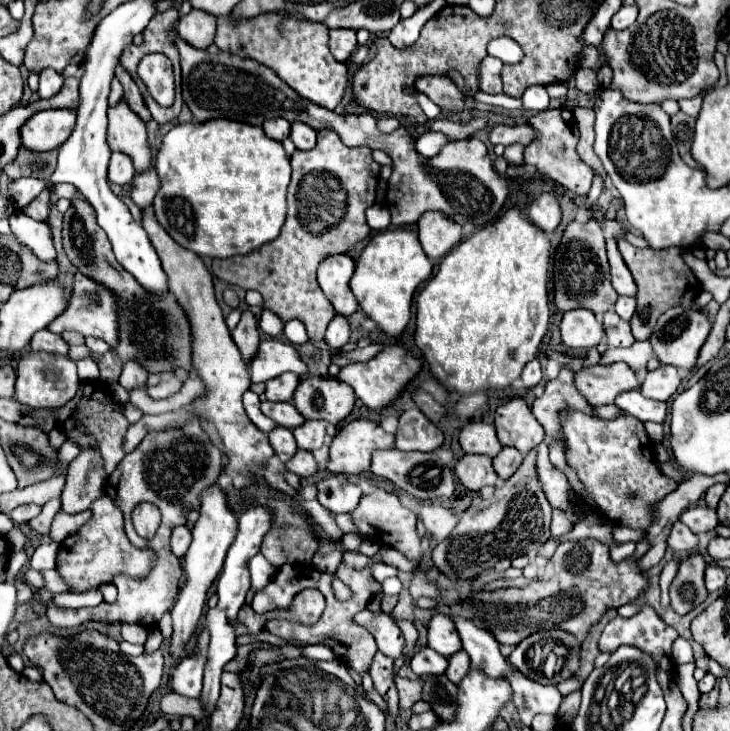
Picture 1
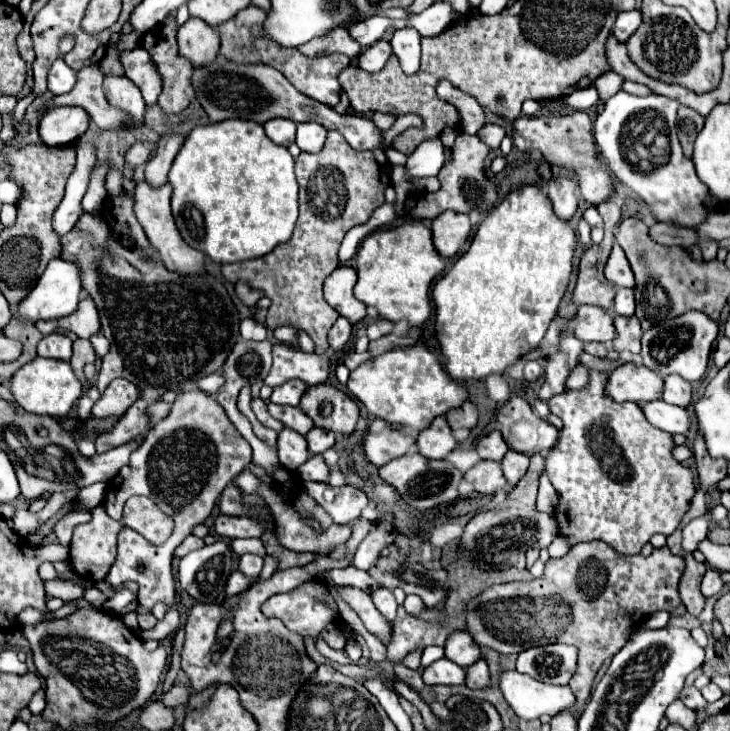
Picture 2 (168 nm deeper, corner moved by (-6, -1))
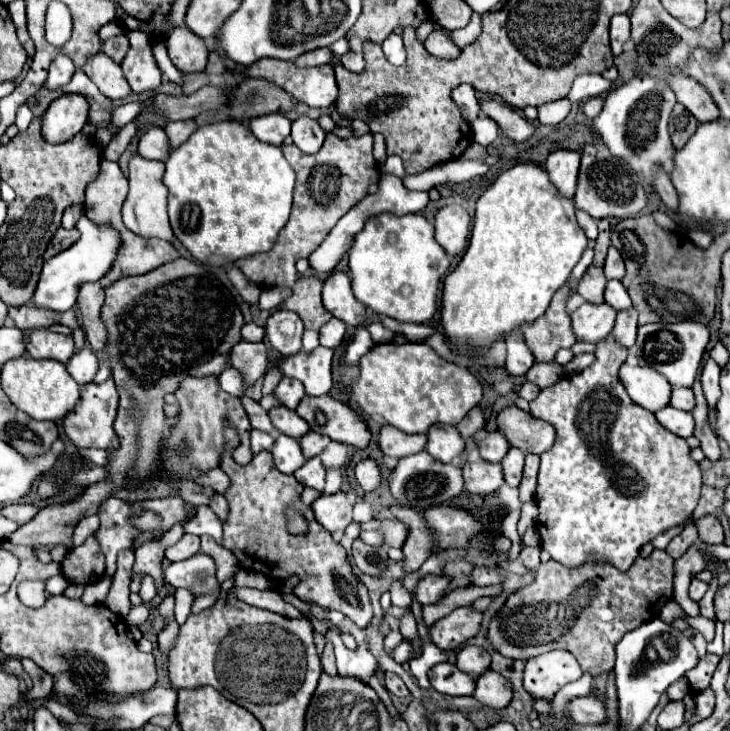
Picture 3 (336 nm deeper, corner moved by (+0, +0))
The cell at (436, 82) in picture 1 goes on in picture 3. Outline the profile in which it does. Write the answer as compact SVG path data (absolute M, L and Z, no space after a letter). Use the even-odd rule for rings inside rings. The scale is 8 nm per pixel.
M461 83L451 91L453 101L457 103L457 107L461 109L461 115L467 123L475 121L475 117L479 117L481 107L479 107L479 99L475 95L475 89L469 83Z

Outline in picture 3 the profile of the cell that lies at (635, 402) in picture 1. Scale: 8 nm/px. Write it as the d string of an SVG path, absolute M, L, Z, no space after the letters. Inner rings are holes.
M667 405L667 407L659 409L659 411L655 413L655 417L657 417L657 421L659 421L665 429L669 429L671 433L675 433L675 435L679 435L679 437L683 437L683 439L687 439L687 437L693 435L695 423L693 423L693 415L691 415L689 411L679 411L679 409Z

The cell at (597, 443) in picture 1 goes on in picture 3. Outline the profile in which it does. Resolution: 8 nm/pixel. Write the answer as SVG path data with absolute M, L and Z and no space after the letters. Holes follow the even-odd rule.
M607 337L605 341L597 343L597 351L595 351L595 363L589 365L587 369L575 373L575 375L565 375L561 377L559 383L555 383L553 387L549 389L543 389L539 393L539 397L535 401L531 401L531 415L537 417L537 419L543 419L547 423L551 423L557 431L557 439L555 439L555 445L545 451L541 455L541 467L539 467L539 481L537 481L537 493L535 493L535 501L539 505L539 521L537 521L537 531L541 535L541 547L551 555L551 559L563 563L563 565L571 565L571 567L577 567L577 565L583 565L591 555L595 559L603 559L603 561L609 561L611 565L615 565L619 571L627 571L631 567L631 563L635 561L635 557L639 555L639 549L649 543L651 539L655 539L657 535L677 527L677 525L683 525L691 519L691 513L699 501L699 491L701 491L701 471L699 471L699 465L689 457L689 447L685 443L685 439L673 435L671 431L667 431L665 427L661 427L657 421L655 421L655 415L643 407L639 407L637 403L631 401L631 397L627 395L627 391L623 389L623 385L619 383L619 377L617 377L617 371L619 367L625 363L627 359L627 349L621 347L619 343L613 343L615 339L613 337Z

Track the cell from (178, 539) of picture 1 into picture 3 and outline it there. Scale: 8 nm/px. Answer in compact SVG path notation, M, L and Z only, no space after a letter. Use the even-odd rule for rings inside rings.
M183 535L173 547L165 551L165 557L169 561L183 561L199 551L199 537L197 535Z

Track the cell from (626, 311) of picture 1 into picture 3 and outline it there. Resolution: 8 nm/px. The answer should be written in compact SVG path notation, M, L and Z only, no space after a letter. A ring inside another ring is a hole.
M607 281L605 287L605 303L609 303L615 311L623 311L623 309L631 309L631 299L625 291L625 287L621 285L621 281Z

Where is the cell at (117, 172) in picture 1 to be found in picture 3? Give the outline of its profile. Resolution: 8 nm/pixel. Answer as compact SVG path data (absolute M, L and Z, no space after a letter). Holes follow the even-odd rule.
M149 127L141 135L139 145L137 145L137 153L145 159L165 159L167 149L169 149L169 143L161 127Z

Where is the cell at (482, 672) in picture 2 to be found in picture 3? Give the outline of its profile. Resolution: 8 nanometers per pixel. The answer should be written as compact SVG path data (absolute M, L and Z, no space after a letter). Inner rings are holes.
M487 669L475 679L475 693L473 697L483 705L493 709L501 709L511 701L511 683L499 675L497 671Z

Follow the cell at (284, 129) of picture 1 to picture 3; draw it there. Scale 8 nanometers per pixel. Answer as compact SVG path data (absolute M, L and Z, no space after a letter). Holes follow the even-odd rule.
M271 113L251 119L251 131L259 141L281 145L283 139L291 133L291 121L281 113Z

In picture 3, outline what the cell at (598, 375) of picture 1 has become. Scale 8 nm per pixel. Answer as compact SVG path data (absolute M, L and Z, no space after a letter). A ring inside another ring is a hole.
M625 363L619 369L619 379L627 389L629 397L637 405L643 405L645 409L649 409L651 413L669 405L671 385L661 373L655 373L655 369L631 367Z

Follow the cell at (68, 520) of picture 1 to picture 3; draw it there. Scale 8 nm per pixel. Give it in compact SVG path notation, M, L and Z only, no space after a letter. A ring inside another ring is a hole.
M91 515L91 517L83 517L83 521L79 521L79 525L75 525L75 533L71 537L71 547L81 545L91 533L95 533L99 529L99 517Z

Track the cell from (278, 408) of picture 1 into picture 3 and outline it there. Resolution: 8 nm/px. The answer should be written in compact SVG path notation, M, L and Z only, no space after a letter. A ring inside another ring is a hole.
M273 407L271 409L271 423L281 431L281 433L285 433L285 435L289 435L289 437L295 437L295 439L299 439L299 437L303 437L307 431L309 431L309 425L307 425L307 421L303 421L293 409L287 409L287 407Z

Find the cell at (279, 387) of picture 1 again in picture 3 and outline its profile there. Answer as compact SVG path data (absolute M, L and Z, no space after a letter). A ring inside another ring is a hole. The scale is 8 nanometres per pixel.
M283 377L281 383L277 385L277 389L273 391L273 395L281 401L281 405L285 405L289 409L295 409L299 405L299 401L305 397L305 389L297 379Z

